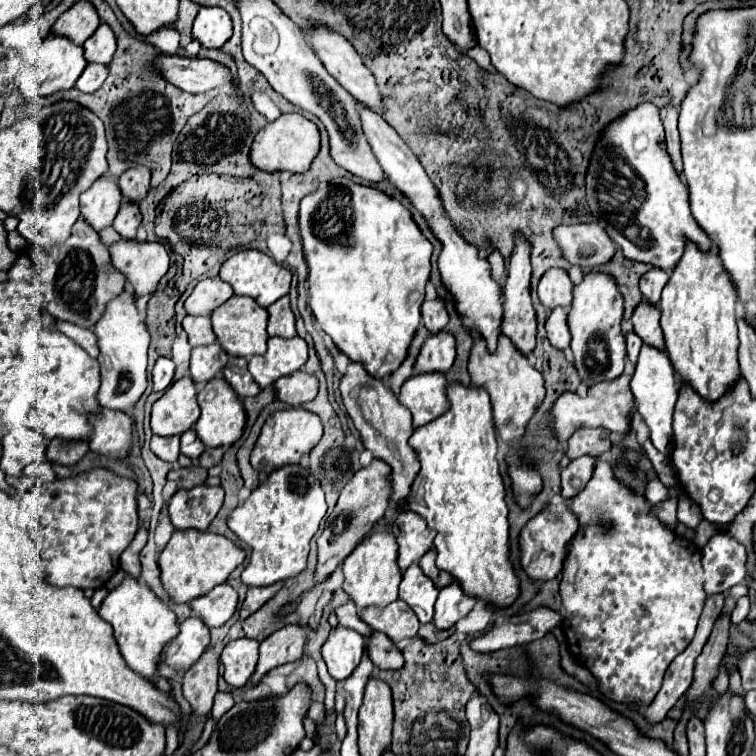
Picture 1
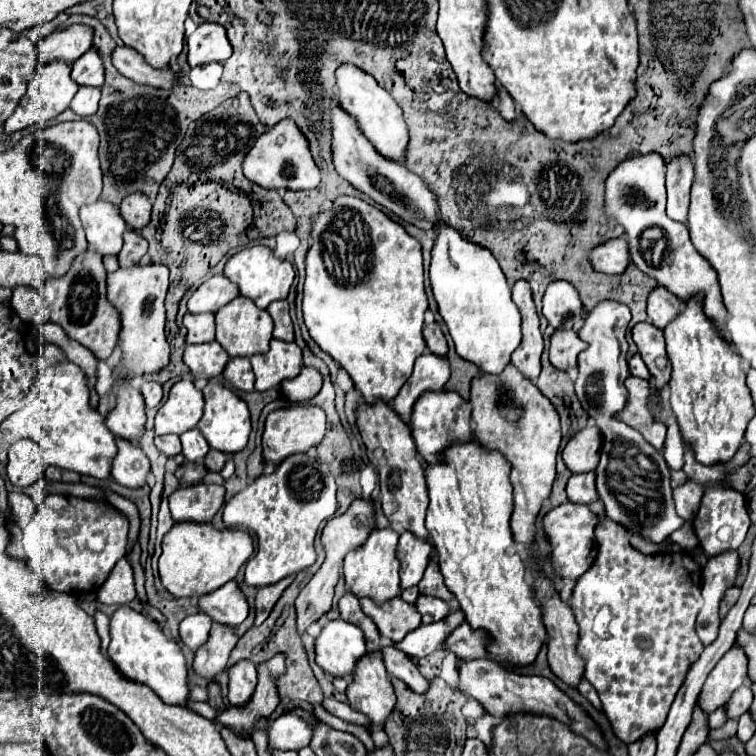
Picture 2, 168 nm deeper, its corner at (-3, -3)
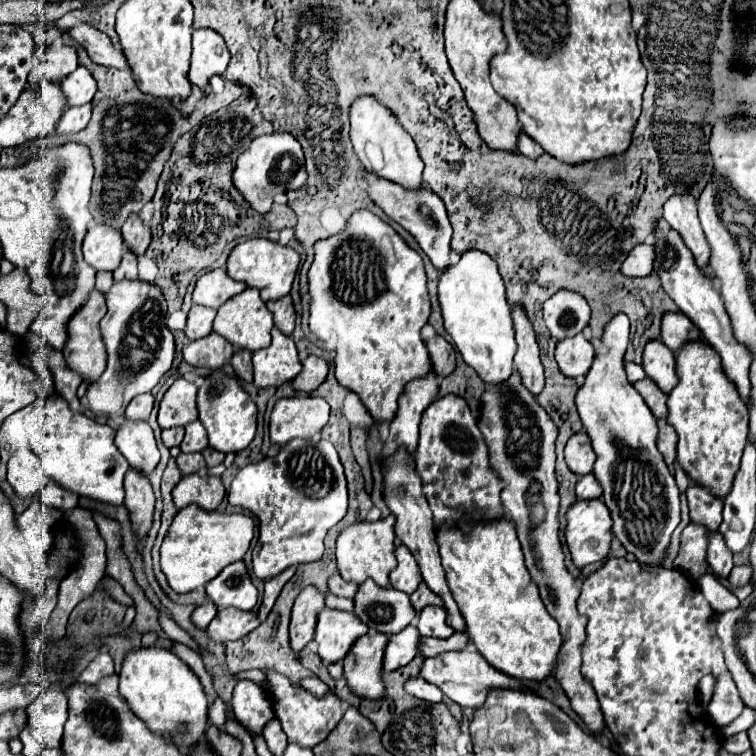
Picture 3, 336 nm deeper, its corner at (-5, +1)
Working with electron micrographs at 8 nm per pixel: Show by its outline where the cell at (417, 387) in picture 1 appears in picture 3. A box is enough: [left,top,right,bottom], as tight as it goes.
[414,394,506,528]

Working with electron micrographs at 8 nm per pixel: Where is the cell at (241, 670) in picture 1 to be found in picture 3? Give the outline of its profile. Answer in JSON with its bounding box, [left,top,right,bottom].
[232,680,274,734]

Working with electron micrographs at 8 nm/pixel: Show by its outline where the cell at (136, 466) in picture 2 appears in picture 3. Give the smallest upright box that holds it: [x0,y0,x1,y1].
[124,468,154,538]

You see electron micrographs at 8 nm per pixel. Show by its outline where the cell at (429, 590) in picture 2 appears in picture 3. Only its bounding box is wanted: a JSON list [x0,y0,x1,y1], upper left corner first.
[410,584,442,610]

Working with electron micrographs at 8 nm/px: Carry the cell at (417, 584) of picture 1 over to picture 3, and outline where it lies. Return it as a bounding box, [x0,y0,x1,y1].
[418,606,454,638]

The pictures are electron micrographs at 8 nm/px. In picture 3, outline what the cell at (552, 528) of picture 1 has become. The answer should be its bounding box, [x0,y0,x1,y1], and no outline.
[566,500,612,568]

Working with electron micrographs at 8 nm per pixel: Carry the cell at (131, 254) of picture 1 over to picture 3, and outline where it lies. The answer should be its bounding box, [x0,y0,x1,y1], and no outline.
[84,280,174,416]

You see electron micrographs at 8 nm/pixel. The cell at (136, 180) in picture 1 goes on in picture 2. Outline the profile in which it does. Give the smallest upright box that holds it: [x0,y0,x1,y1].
[120,192,152,232]

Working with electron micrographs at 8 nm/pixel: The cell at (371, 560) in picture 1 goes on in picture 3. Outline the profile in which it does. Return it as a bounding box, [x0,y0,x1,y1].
[336,514,396,588]

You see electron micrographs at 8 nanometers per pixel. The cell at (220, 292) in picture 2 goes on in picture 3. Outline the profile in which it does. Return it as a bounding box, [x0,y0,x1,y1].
[192,268,246,308]

